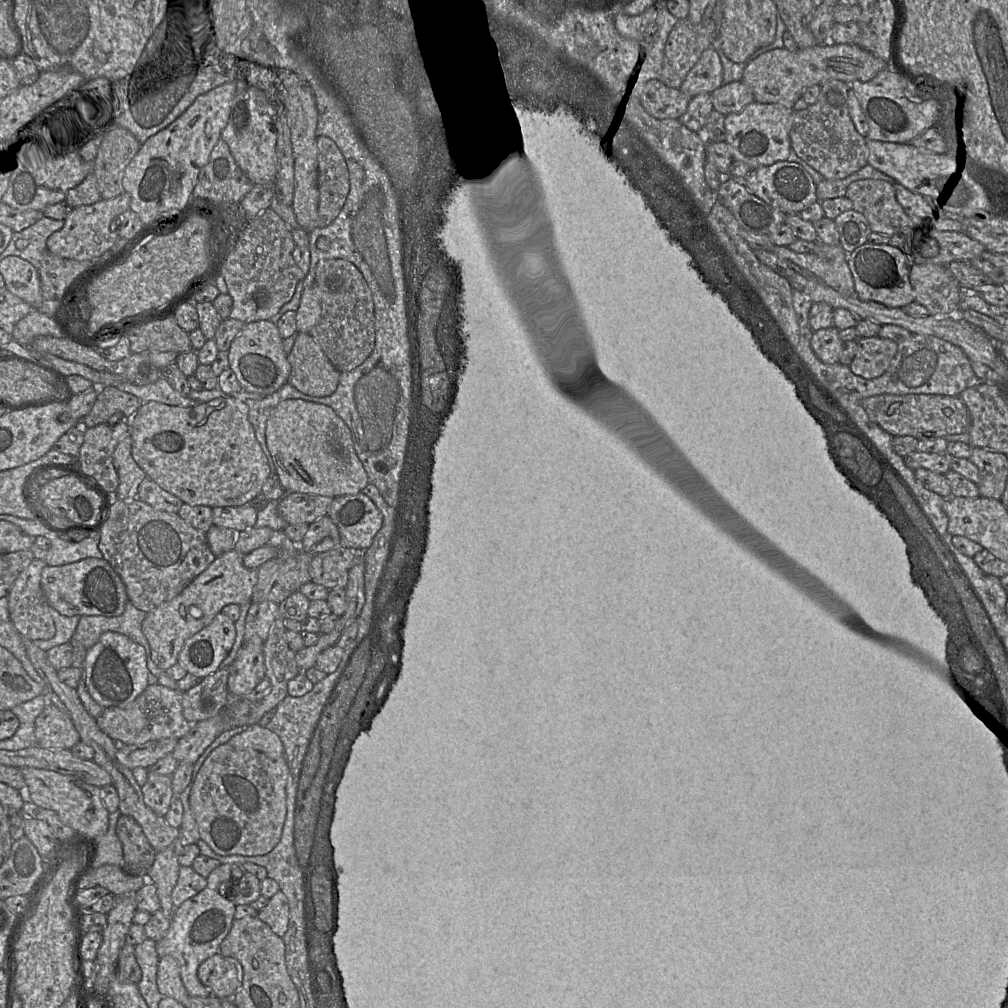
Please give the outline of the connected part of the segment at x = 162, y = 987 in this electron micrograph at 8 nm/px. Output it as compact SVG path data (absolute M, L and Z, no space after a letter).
M164 956L159 959L157 986L164 997L171 997L183 1006L190 997L180 977L179 964L171 956Z

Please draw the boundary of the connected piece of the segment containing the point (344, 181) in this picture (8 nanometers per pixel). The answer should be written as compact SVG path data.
M327 136L317 137L318 148L318 217L305 229L308 233L333 222L349 192L349 172L344 156L336 143Z

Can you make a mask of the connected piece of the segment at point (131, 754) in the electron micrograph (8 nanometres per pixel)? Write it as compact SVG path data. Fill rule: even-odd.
M161 738L143 744L118 745L116 757L130 770L136 767L148 768L167 754L172 753L180 738Z

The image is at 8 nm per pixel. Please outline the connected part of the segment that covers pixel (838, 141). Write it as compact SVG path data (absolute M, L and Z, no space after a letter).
M830 79L819 84L821 87L817 101L803 110L794 110L794 118L789 131L791 146L796 155L819 172L826 180L842 180L867 165L866 138L855 129L848 112L847 96L850 84Z

